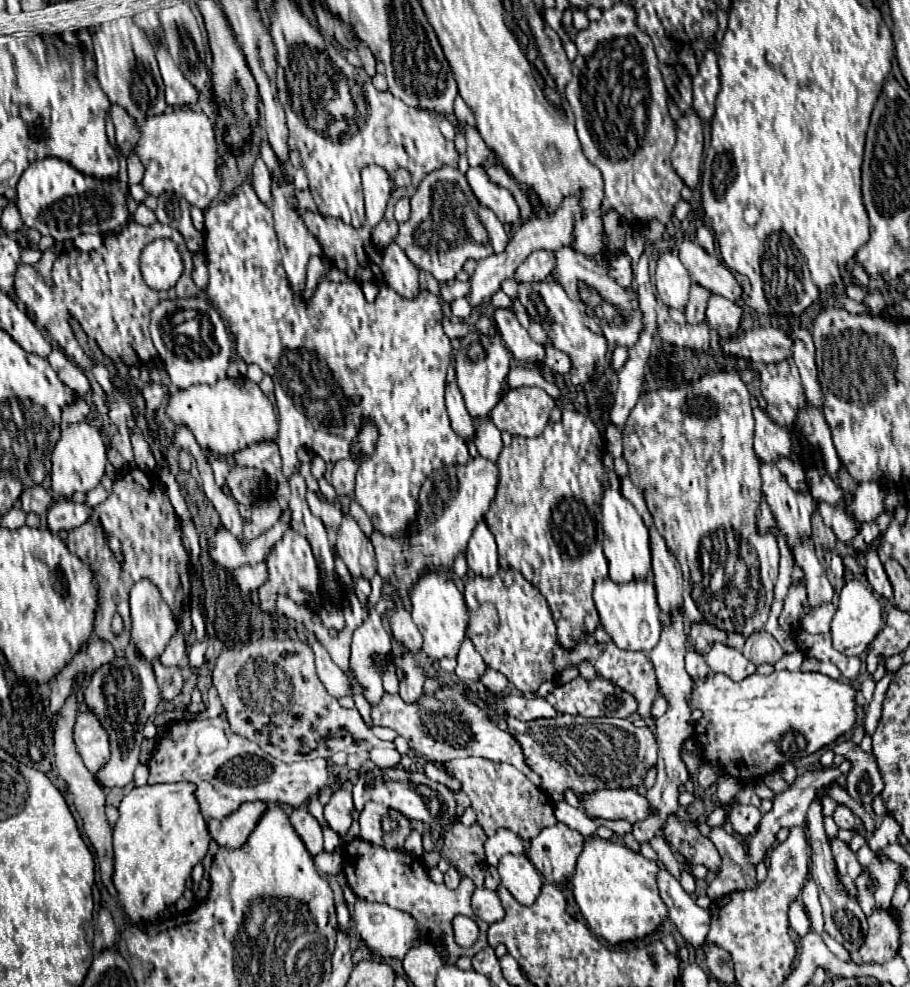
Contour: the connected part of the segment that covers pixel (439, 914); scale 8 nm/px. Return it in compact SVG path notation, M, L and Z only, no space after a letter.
M355 838L349 842L343 850L343 872L347 876L349 886L353 892L369 902L385 902L397 910L403 910L411 914L419 924L419 934L427 942L443 942L449 950L447 964L455 964L459 956L475 956L479 950L487 946L487 928L489 924L477 922L479 926L479 940L471 948L461 948L453 938L453 918L457 914L475 916L471 908L471 896L475 890L475 884L469 878L463 878L457 890L449 890L445 884L433 884L427 876L427 868L423 866L421 858L405 854L405 852L393 852L385 850L383 846L373 846L369 842L363 842L361 838Z

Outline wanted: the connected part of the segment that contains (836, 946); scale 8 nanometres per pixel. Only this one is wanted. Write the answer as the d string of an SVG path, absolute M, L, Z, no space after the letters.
M825 934L823 936L823 940L825 940L825 944L827 944L827 948L835 954L835 958L839 958L841 962L851 962L851 956L849 956L849 952L839 944L839 942L835 942L829 934Z

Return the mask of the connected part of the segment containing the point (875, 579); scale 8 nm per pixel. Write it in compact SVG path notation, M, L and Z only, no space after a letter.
M869 546L867 552L867 580L871 584L871 588L875 590L875 594L883 596L885 600L891 600L893 598L893 588L891 588L891 582L885 574L885 568L879 560L879 554L877 554L877 548L875 546Z

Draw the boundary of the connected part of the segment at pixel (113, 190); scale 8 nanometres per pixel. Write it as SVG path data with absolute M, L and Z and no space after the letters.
M59 158L37 160L23 172L15 204L27 228L35 228L55 240L73 240L83 232L105 234L109 230L123 230L129 222L127 200L119 188L119 180L95 180Z

